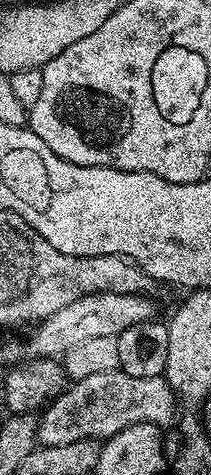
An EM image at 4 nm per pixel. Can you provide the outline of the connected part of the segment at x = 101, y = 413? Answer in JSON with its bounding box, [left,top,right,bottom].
[36,368,178,447]

